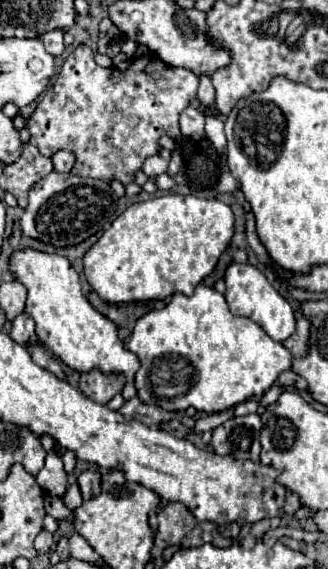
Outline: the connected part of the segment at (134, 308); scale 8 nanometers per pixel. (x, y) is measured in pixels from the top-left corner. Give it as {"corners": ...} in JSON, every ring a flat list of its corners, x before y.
{"corners":[[94,291,88,295,88,301,98,313,102,313,104,317,108,317,118,325,118,335,124,341,132,335,130,331,136,319,154,309,154,303,106,303]]}

